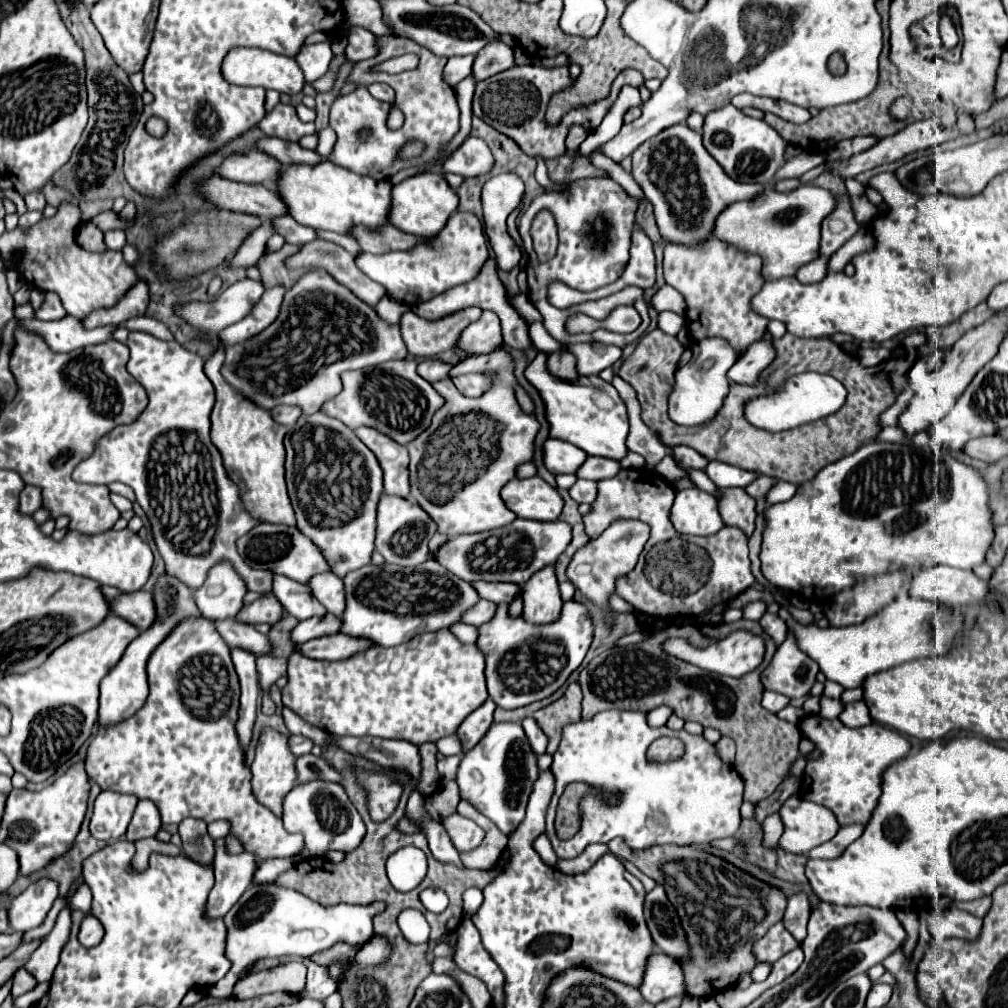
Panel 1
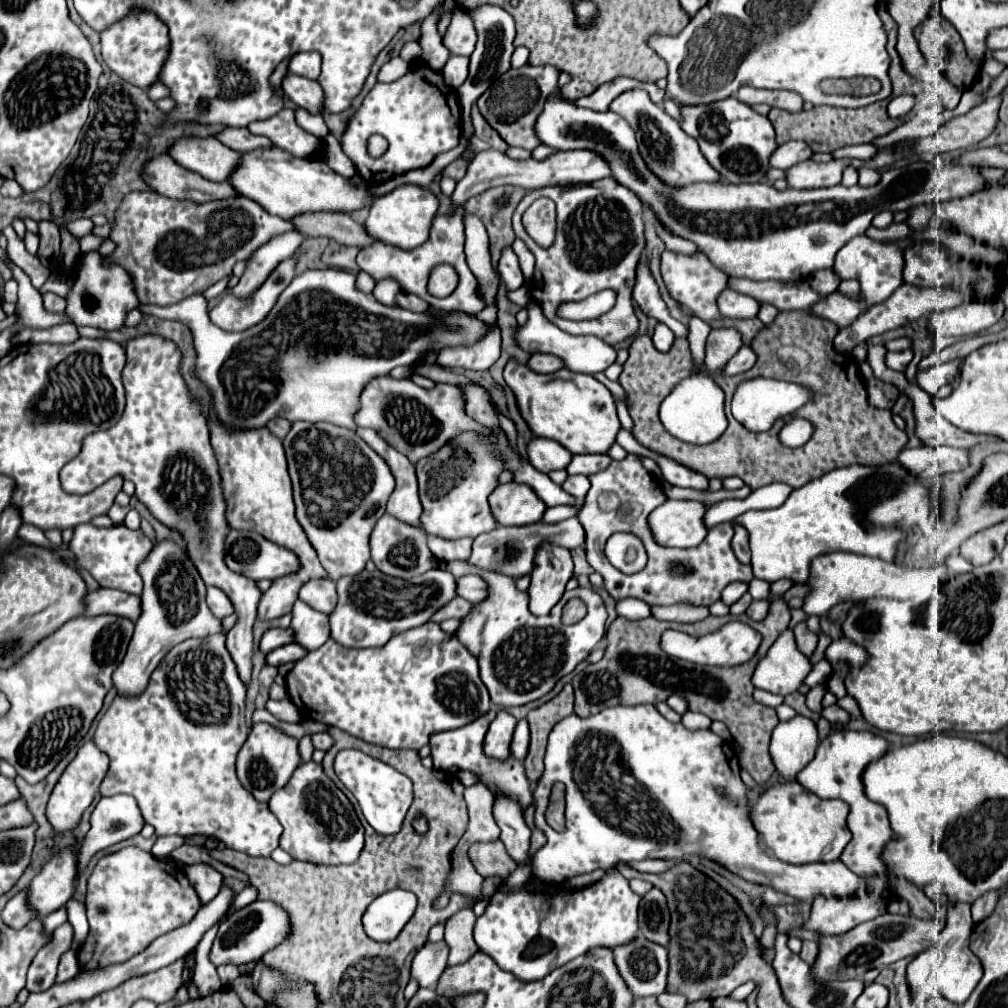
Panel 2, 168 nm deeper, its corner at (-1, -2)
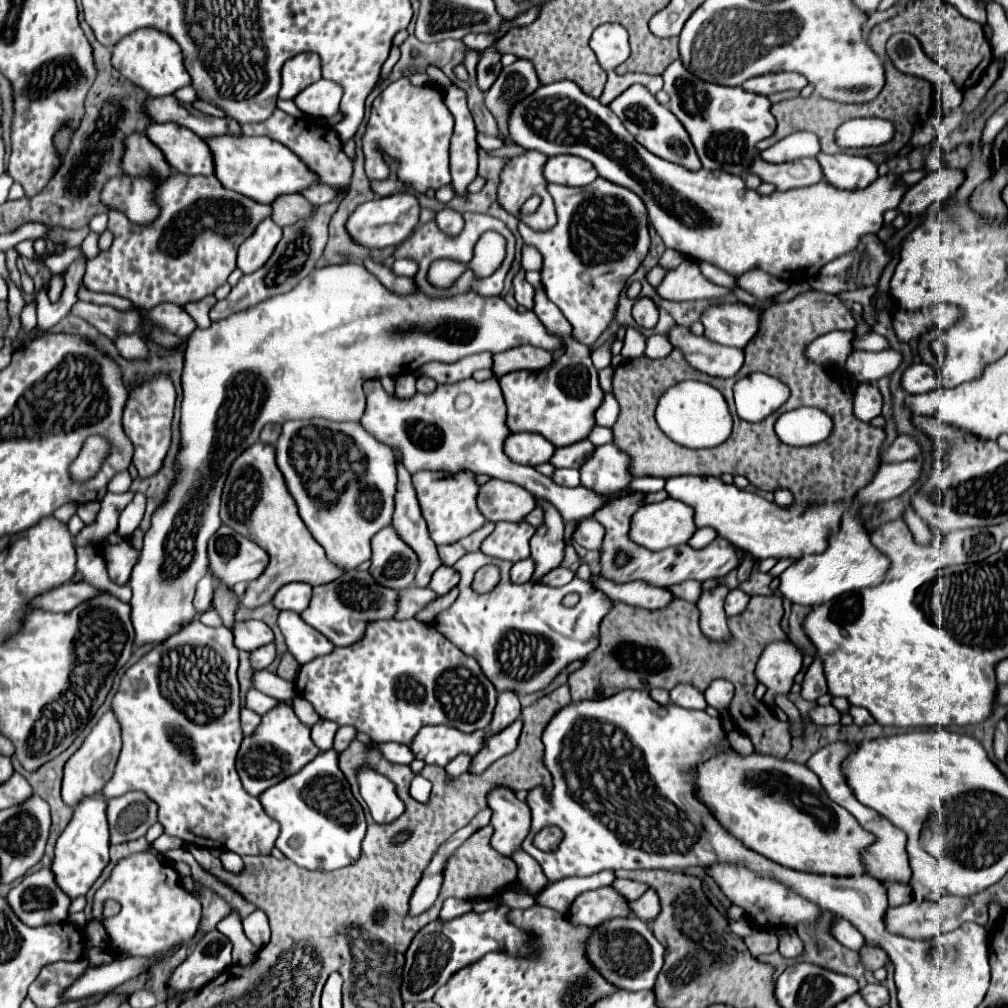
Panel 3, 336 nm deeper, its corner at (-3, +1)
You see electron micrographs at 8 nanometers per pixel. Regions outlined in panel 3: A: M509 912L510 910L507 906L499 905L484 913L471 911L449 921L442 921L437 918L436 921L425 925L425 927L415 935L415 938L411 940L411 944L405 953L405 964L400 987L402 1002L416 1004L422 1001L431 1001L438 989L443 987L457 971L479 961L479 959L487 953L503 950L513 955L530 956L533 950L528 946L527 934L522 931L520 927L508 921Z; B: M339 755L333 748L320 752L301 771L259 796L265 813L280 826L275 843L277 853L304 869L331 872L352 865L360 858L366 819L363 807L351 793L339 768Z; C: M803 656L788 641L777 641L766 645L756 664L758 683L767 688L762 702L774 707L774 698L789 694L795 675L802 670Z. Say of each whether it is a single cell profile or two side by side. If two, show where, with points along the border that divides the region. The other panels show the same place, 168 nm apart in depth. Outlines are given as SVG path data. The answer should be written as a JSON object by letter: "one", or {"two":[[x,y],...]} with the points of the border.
{"A":"one","B":"one","C":"one"}

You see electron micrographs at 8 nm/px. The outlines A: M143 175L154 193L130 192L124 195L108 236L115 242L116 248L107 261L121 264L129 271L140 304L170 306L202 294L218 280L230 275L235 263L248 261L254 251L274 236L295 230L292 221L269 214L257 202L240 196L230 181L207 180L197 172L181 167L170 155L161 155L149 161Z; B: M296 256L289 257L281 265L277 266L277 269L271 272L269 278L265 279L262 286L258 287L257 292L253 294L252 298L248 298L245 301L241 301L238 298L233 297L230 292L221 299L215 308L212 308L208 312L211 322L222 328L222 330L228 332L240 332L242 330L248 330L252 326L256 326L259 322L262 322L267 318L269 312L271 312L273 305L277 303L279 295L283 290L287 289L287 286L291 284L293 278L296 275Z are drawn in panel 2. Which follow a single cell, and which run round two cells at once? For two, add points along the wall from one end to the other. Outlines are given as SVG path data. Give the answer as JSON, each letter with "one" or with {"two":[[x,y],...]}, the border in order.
{"A":{"two":[[154,193],[196,202],[240,196]]},"B":"one"}

